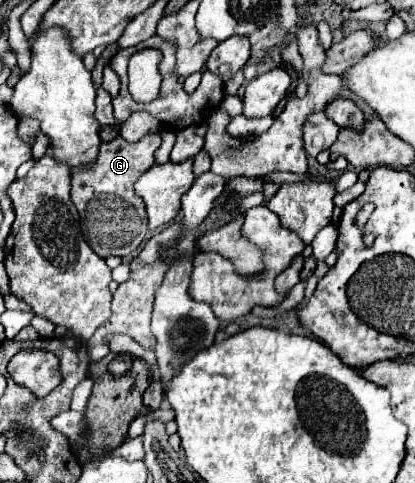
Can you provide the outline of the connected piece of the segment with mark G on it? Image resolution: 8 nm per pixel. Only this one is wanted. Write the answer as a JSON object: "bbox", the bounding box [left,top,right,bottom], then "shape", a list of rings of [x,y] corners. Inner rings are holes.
{"bbox":[71,134,161,256],"shape":[[[147,134],[139,142],[127,142],[115,138],[101,144],[99,156],[91,168],[71,170],[71,200],[79,210],[81,228],[87,244],[101,256],[129,256],[145,240],[147,234],[147,214],[145,202],[133,190],[141,174],[145,174],[155,164],[155,150],[161,146],[159,134]]]}

